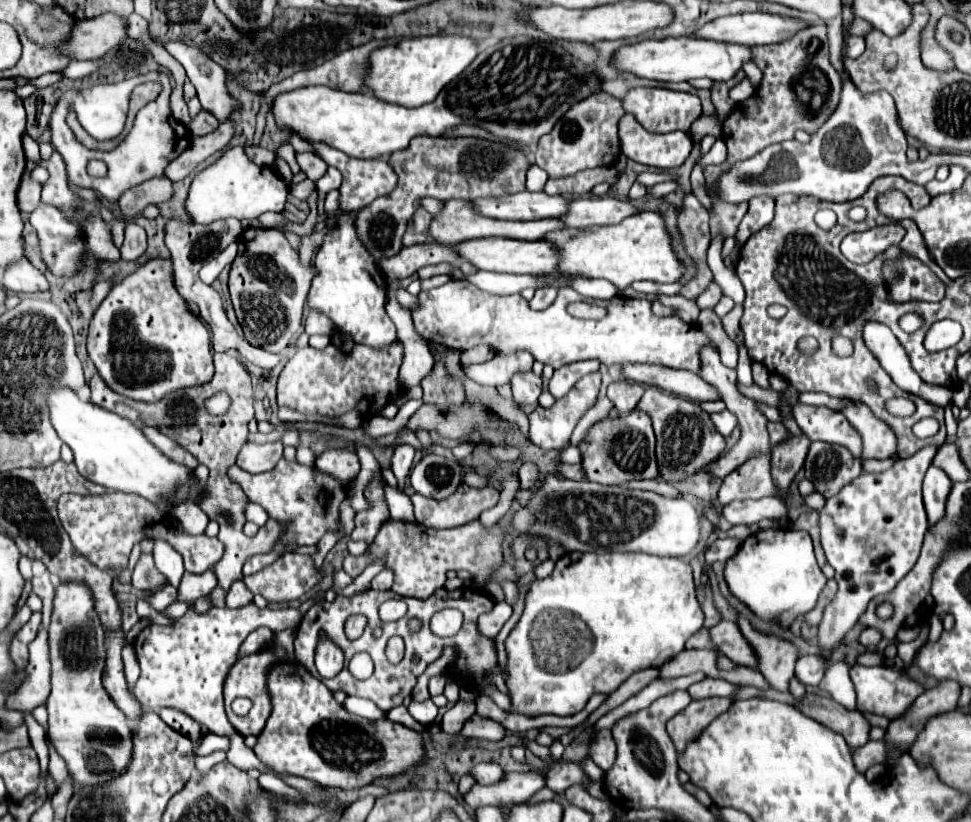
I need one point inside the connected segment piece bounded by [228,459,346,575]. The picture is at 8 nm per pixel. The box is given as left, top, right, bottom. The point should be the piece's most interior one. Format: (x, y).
(309, 501)

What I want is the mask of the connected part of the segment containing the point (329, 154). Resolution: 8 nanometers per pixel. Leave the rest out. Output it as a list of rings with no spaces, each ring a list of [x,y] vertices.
[[[314,145],[316,151],[320,153],[320,157],[330,165],[330,167],[336,167],[340,173],[342,173],[342,185],[340,185],[340,207],[344,211],[360,211],[362,207],[370,205],[376,197],[382,197],[382,195],[388,195],[396,183],[398,183],[398,177],[392,169],[392,165],[388,163],[388,159],[354,159],[354,157],[348,157],[344,155],[342,151],[336,151],[332,147],[326,147],[326,145]]]

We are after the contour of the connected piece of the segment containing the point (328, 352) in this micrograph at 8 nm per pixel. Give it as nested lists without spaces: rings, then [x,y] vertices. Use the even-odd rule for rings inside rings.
[[[400,341],[382,349],[356,345],[350,355],[344,355],[336,345],[328,345],[326,349],[302,347],[278,377],[278,405],[326,417],[340,417],[346,411],[358,409],[362,419],[370,419],[402,395],[402,387],[398,383],[402,357],[404,347]]]

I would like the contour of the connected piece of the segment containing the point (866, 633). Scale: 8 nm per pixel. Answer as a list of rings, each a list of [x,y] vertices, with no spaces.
[[[872,627],[862,629],[862,633],[860,633],[860,637],[858,637],[860,645],[864,645],[864,647],[874,647],[874,645],[878,645],[880,639],[882,639],[880,631],[878,631],[878,629],[872,629]]]

